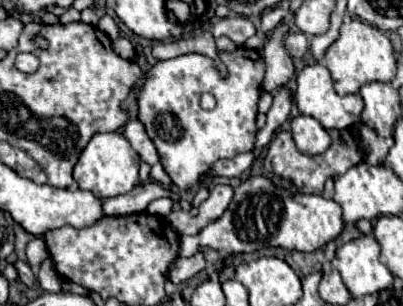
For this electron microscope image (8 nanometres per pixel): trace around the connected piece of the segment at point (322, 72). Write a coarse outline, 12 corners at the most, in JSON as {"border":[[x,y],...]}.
{"border":[[321,63],[297,73],[295,101],[327,131],[347,129],[363,109],[339,97]]}

